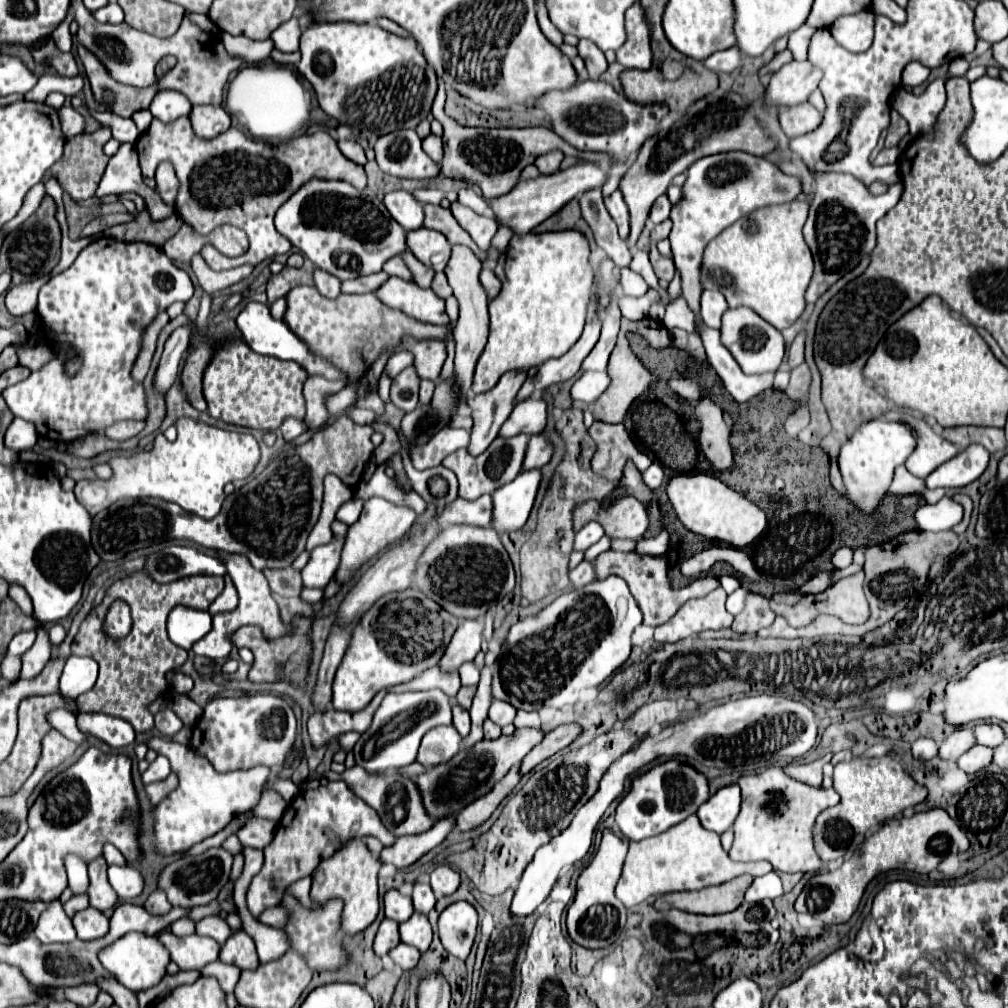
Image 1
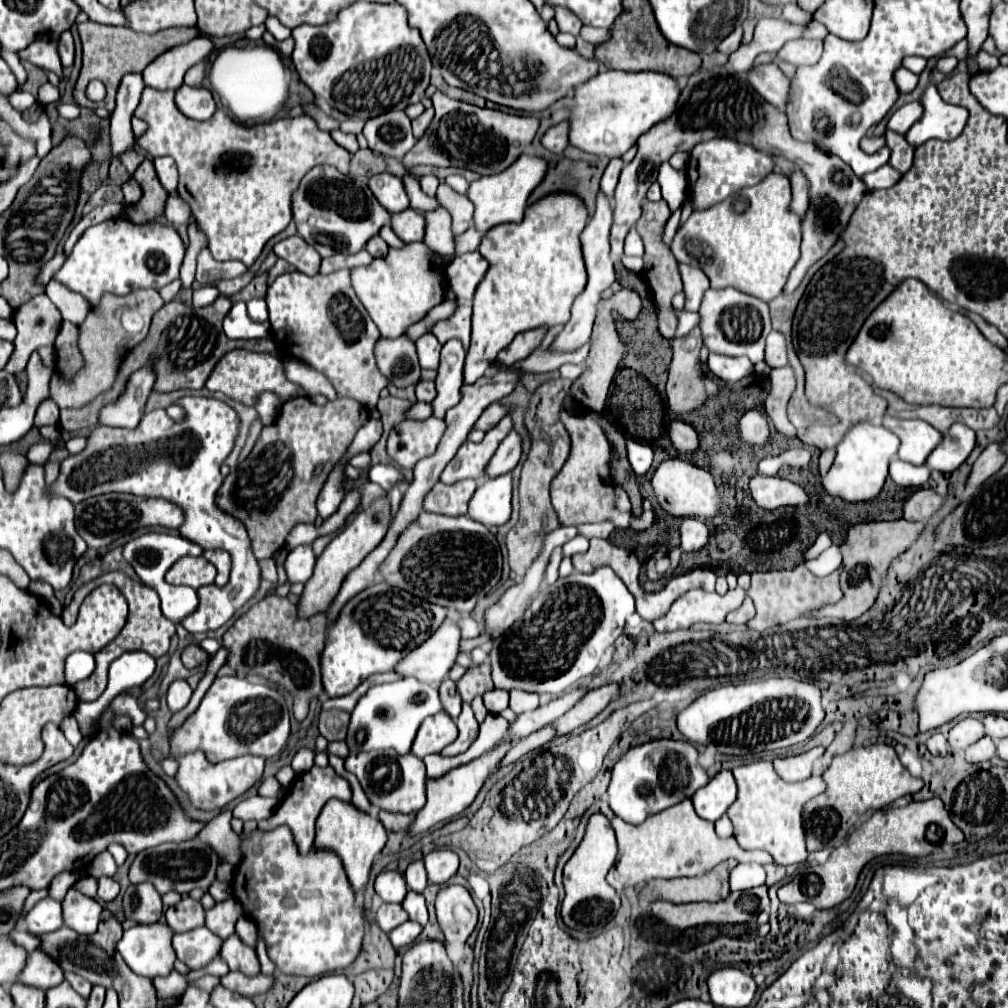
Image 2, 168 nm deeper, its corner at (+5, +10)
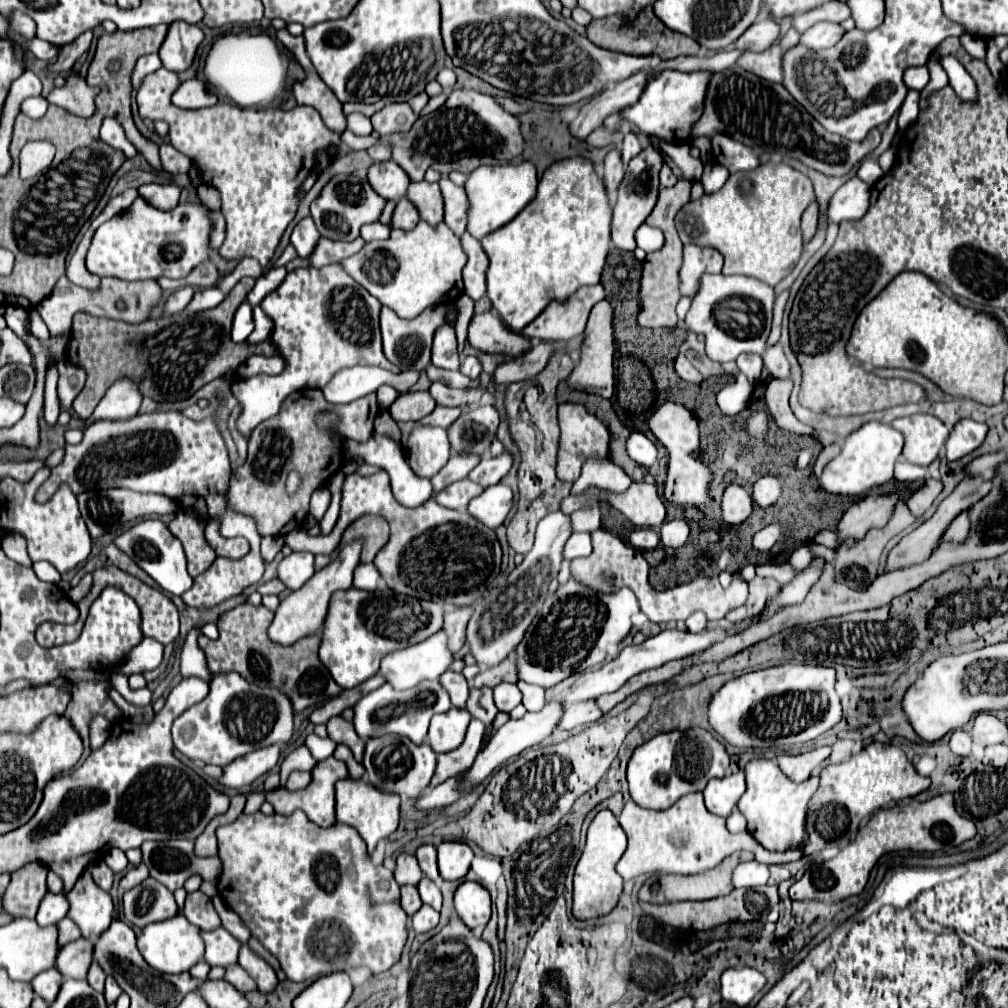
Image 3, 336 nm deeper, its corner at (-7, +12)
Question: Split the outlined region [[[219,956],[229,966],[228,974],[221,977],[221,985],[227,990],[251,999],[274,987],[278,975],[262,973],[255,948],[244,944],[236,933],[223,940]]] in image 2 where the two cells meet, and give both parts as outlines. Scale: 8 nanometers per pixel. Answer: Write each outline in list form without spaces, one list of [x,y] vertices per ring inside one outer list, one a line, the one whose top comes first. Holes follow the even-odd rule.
[[[236,933],[223,940],[219,956],[228,964],[229,971],[248,975],[256,975],[261,971],[255,948],[244,944]]]
[[[229,971],[221,977],[221,985],[231,992],[246,996],[251,999],[259,994],[267,994],[274,987],[278,975],[267,975],[262,973],[248,975],[239,971]]]

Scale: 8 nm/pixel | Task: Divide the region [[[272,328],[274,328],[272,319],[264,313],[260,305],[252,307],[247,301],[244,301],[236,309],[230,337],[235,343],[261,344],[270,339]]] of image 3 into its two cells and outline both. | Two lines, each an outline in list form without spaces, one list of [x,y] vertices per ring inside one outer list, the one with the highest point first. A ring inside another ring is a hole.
[[[244,301],[244,303],[240,304],[238,309],[236,309],[232,321],[230,334],[232,342],[241,343],[247,341],[252,330],[254,330],[253,307],[250,306],[247,301]]]
[[[260,305],[253,307],[253,320],[254,330],[250,333],[250,337],[245,341],[245,344],[256,345],[269,340],[274,324],[272,323],[272,319],[260,308]]]

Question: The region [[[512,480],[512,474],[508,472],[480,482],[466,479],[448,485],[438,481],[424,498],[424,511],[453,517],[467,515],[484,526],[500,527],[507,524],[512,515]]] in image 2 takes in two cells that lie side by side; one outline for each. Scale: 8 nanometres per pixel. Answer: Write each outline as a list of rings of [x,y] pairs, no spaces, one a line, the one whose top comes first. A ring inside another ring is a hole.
[[[508,472],[480,481],[468,505],[467,517],[487,527],[507,524],[512,515],[512,480]]]
[[[472,479],[450,485],[438,481],[424,498],[424,511],[453,517],[467,515],[468,505],[478,486],[479,482]]]

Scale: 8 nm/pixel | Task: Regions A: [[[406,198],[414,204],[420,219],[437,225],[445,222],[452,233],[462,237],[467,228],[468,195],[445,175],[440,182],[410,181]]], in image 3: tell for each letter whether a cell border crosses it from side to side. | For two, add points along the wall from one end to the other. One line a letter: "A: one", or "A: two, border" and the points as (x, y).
A: two, border (439, 183), (438, 186), (443, 203), (443, 221)

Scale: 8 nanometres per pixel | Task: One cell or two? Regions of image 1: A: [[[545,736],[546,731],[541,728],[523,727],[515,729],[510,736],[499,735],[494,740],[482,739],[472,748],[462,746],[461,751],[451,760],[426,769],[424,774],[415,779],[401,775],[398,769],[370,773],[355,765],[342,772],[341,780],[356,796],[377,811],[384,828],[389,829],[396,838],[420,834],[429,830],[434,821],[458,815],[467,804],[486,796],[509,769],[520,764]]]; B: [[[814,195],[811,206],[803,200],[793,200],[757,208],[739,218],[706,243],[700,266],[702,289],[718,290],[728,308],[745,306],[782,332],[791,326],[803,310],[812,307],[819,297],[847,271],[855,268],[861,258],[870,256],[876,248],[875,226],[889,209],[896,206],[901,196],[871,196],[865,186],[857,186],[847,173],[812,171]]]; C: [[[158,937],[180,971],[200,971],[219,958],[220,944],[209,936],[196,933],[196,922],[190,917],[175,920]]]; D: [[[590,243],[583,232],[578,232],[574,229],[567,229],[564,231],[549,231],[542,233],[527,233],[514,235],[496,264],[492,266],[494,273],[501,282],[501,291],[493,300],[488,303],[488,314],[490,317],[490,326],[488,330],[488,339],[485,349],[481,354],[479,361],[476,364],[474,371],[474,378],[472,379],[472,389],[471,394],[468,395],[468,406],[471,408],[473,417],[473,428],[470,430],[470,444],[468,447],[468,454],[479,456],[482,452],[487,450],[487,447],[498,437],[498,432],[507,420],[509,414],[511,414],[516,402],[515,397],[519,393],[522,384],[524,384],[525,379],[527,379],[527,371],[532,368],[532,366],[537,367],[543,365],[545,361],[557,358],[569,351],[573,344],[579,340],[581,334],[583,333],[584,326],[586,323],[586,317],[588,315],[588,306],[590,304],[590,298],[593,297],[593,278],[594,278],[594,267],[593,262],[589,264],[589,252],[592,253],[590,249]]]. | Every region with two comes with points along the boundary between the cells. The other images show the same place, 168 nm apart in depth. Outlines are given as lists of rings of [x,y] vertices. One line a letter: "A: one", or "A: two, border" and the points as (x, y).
A: two, border (414, 779), (420, 792), (424, 809), (433, 821)
B: two, border (809, 208), (801, 231), (813, 260), (812, 276), (803, 297), (807, 306)
C: two, border (169, 927), (174, 935), (183, 936), (195, 933)
D: two, border (526, 371), (521, 368), (509, 369), (491, 389), (481, 393), (471, 393)

